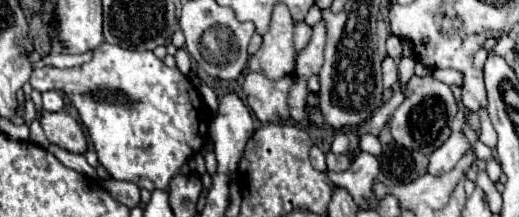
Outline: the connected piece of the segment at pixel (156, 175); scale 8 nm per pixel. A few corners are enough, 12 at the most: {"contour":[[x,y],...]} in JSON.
{"contour":[[103,42],[35,68],[65,92],[115,180],[169,192],[209,128],[151,50]]}

